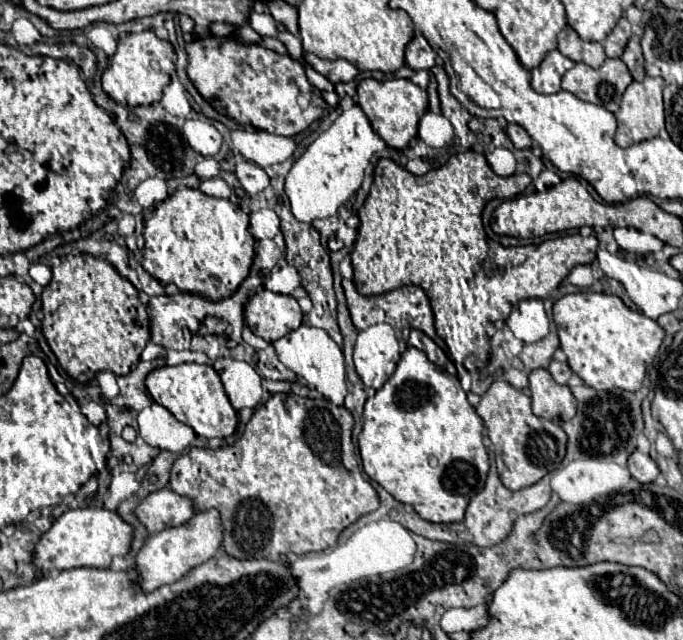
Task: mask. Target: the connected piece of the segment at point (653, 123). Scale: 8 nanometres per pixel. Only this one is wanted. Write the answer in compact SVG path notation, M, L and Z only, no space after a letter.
M647 75L641 83L633 81L627 87L617 113L617 143L621 147L629 147L631 141L639 143L653 139L665 129L663 85L661 77Z

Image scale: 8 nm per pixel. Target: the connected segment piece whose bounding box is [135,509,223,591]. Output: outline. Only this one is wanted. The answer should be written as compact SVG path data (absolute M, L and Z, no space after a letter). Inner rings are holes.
M217 509L197 513L189 523L181 527L171 527L171 529L153 533L137 555L135 569L139 575L139 585L143 591L153 591L161 585L175 583L183 575L187 575L191 569L199 567L201 563L217 555L221 547L223 547L223 525L221 525Z

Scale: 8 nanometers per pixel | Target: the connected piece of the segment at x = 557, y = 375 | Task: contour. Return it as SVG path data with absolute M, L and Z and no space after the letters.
M553 361L553 363L549 365L549 373L551 373L551 377L553 377L557 383L561 383L561 385L567 385L569 377L573 375L571 369L569 369L569 365L567 365L567 363L559 363L559 361Z

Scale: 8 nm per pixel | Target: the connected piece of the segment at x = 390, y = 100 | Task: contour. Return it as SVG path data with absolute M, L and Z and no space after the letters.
M363 79L357 87L357 95L359 95L359 107L369 117L371 127L389 147L397 151L407 147L407 143L417 135L417 123L429 107L427 91L411 83L409 79L391 79L391 81Z

